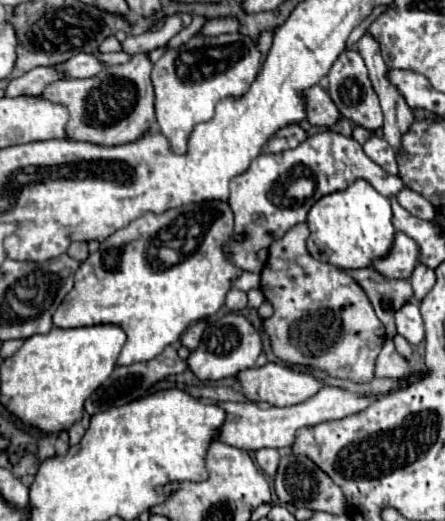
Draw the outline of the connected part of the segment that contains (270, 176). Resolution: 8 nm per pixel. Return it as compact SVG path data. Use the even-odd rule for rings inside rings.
M324 131L308 137L300 147L282 151L282 153L264 153L256 157L250 169L230 181L230 207L234 211L234 227L246 235L246 243L238 243L238 247L230 247L234 253L234 263L244 271L260 273L262 263L256 259L256 251L270 247L276 239L280 239L294 223L306 219L310 207L324 195L344 191L356 179L368 181L372 187L384 195L396 195L402 191L402 181L398 177L390 177L380 165L376 165L356 143L352 137L344 137L340 133Z

